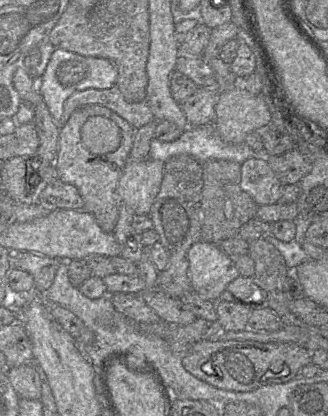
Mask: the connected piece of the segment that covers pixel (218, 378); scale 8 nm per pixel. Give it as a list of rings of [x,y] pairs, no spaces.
[[[209,339],[194,344],[182,355],[181,362],[185,370],[199,380],[218,389],[233,392],[251,392],[267,385],[288,383],[297,378],[304,367],[312,364],[311,351],[303,345],[221,339]]]

